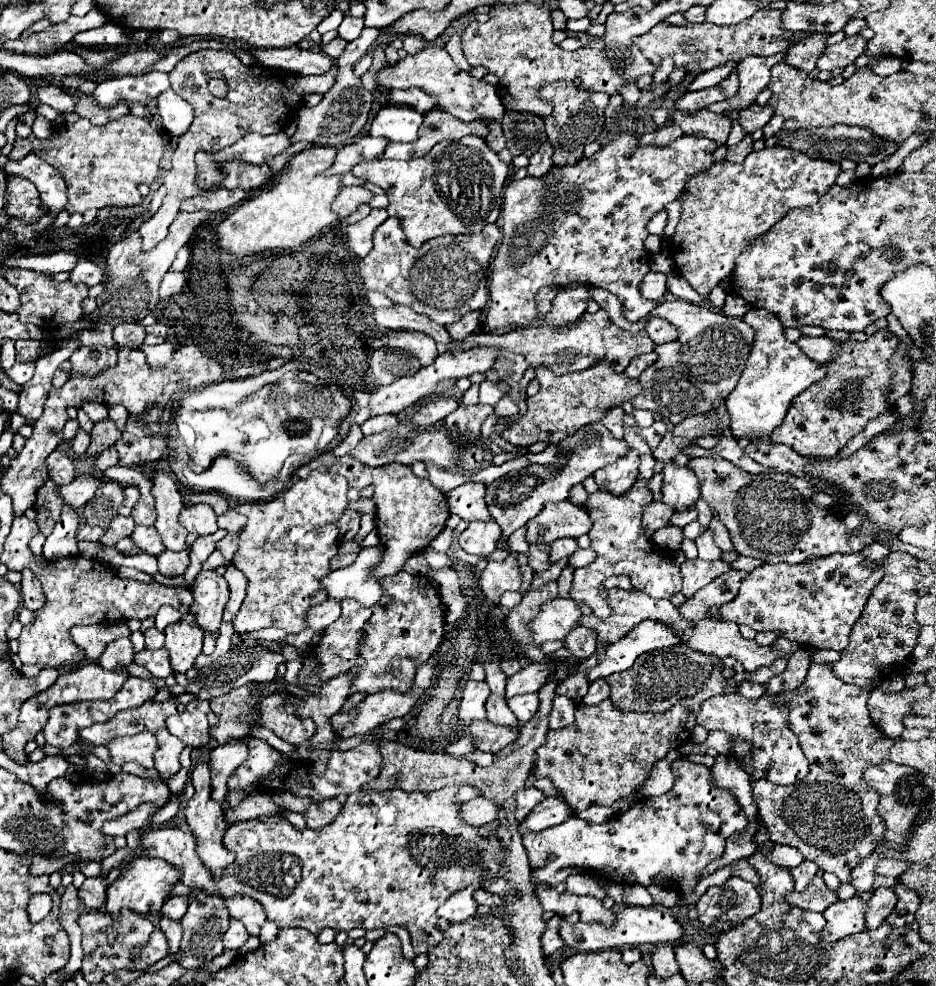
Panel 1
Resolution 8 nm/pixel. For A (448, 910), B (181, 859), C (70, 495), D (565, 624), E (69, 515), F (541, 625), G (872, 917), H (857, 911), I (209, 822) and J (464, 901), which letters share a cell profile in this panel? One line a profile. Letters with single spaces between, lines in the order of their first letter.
A J
B
C
D F
E
G
H
I

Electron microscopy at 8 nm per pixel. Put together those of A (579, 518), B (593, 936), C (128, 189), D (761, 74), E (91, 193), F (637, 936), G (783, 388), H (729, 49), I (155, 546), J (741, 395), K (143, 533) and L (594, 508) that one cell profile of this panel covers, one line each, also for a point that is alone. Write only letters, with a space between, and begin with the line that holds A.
A
B F
C E
D
G J
H
I K
L

